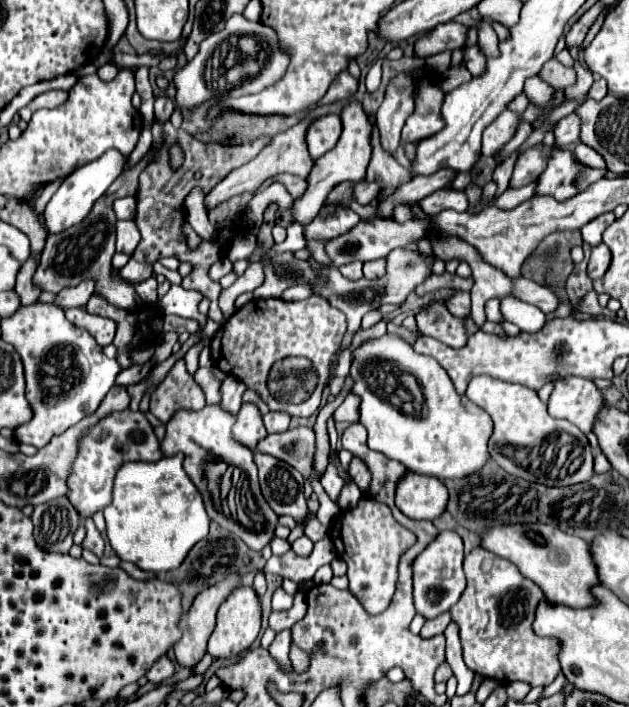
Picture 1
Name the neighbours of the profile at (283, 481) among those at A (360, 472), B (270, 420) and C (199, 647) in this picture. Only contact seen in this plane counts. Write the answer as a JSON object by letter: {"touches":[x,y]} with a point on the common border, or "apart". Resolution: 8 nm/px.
{"A":"apart","B":"apart","C":"apart"}

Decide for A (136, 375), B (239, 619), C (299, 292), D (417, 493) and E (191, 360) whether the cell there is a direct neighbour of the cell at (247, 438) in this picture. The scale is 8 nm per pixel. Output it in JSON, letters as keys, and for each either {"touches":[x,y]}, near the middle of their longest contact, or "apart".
{"A":"apart","B":"apart","C":"apart","D":"apart","E":"apart"}

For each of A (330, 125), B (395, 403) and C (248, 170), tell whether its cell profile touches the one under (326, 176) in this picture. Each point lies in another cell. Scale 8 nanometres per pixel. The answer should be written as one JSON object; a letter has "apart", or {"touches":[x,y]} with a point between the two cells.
{"A":{"touches":[337,140]},"B":"apart","C":{"touches":[310,170]}}

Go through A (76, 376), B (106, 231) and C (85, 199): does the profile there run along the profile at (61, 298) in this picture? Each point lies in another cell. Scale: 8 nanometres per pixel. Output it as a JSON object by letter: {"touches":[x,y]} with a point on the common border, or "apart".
{"A":{"touches":[58,306]},"B":{"touches":[79,283]},"C":"apart"}

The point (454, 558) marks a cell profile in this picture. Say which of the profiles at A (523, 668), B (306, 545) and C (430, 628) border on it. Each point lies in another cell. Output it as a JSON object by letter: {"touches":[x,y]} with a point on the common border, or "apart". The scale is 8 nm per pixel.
{"A":{"touches":[466,583]},"B":"apart","C":{"touches":[436,615]}}

